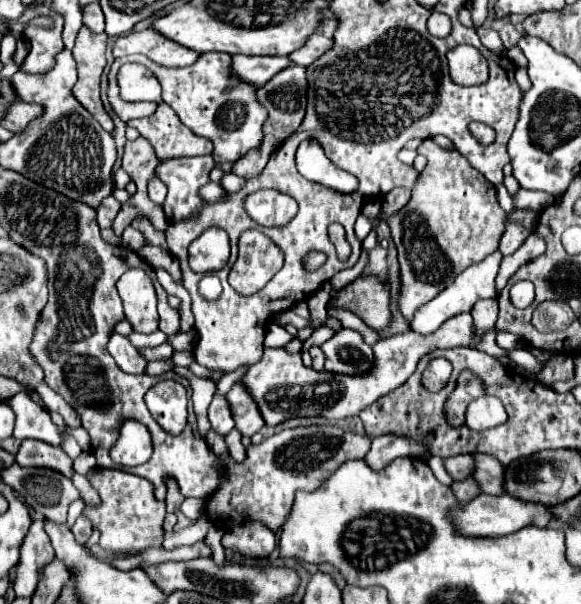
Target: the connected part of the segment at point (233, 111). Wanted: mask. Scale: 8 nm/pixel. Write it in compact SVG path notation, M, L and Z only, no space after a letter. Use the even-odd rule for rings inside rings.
M202 53L194 65L182 67L182 69L160 67L144 55L128 55L128 57L116 59L108 73L108 99L110 99L114 113L122 121L130 121L130 119L138 119L138 117L150 117L154 113L156 105L154 103L126 103L120 99L118 85L116 85L116 73L124 63L140 63L156 75L158 83L162 85L164 103L168 103L176 111L180 121L190 131L212 141L212 145L214 145L212 157L216 163L234 163L246 151L260 145L262 123L266 121L266 109L256 101L256 95L254 95L256 87L238 81L230 73L230 55Z

